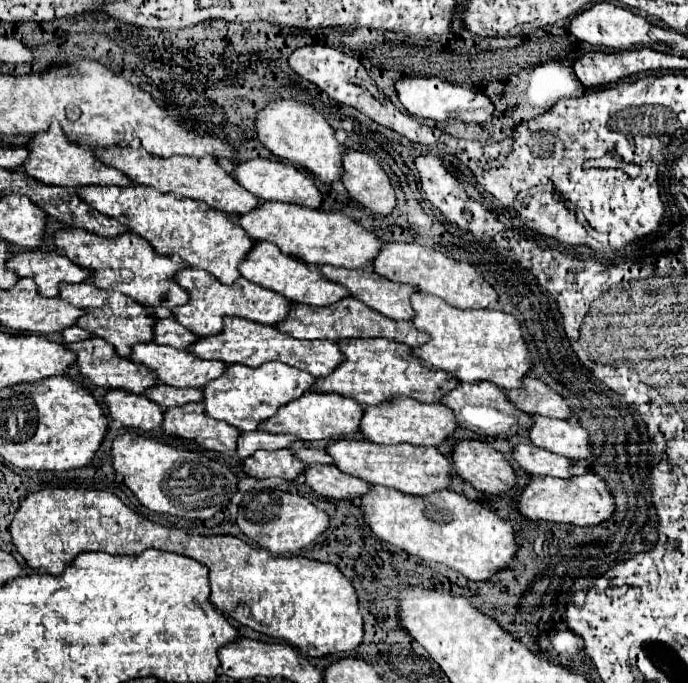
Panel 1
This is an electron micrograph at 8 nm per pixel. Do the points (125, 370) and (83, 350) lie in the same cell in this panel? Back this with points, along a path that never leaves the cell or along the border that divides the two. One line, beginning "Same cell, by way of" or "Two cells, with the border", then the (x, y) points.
Same cell, by way of (84, 366)

